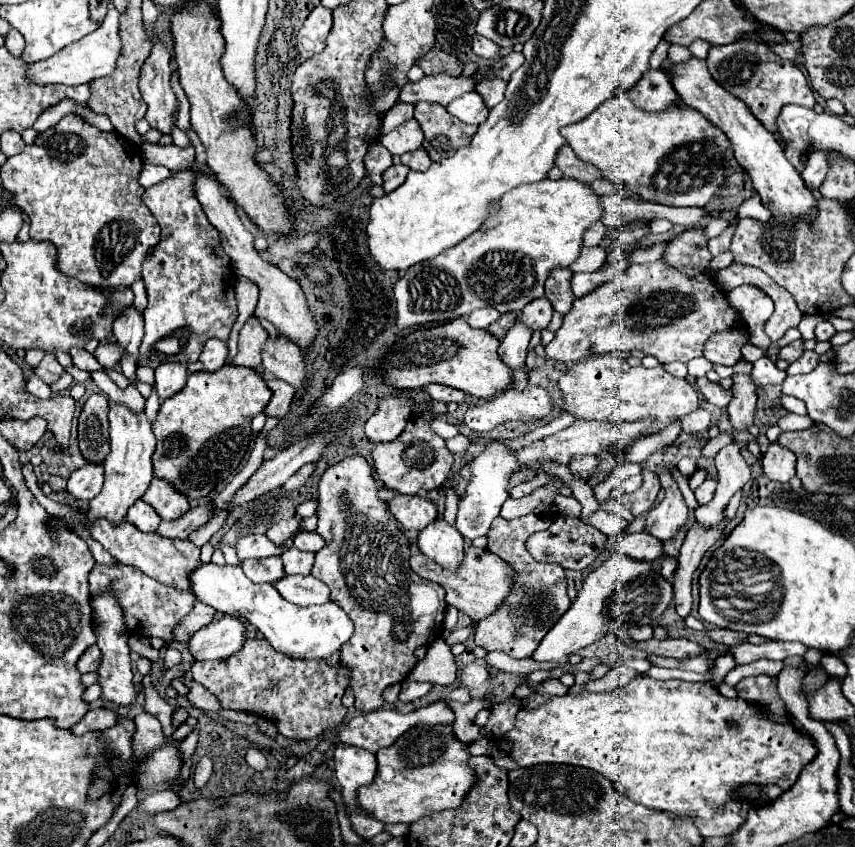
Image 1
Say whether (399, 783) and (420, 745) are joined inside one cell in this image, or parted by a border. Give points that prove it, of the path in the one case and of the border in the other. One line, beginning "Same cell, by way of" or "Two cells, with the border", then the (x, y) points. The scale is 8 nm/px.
Same cell, by way of (399, 778)

